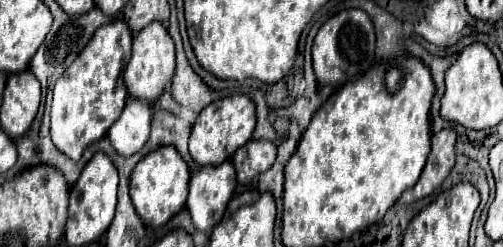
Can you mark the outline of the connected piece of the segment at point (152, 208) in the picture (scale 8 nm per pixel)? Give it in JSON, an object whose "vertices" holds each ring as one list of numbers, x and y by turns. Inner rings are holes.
{"vertices":[[160,146,158,150,144,156,136,164,130,178,130,198,142,222,148,226,162,226,174,214,178,214,186,204,188,180,190,180,188,164,182,160,174,146]]}

